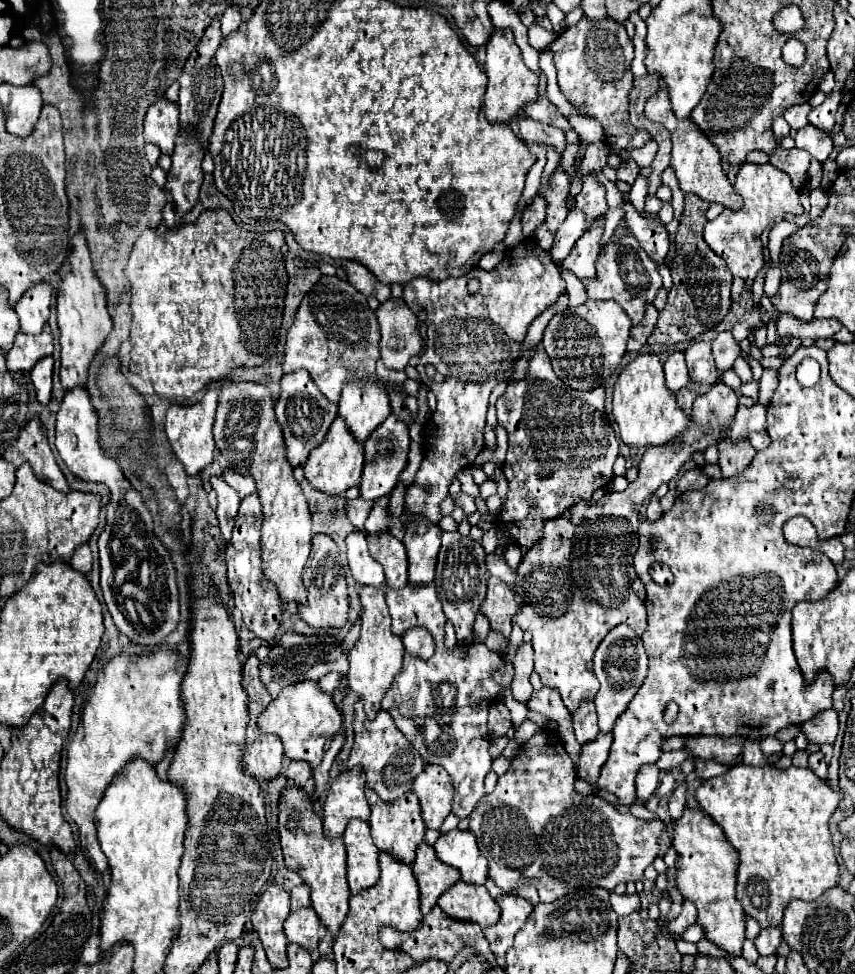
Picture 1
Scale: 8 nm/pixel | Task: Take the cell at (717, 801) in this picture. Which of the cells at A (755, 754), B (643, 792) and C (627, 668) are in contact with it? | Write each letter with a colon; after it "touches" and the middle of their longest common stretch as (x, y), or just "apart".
A: touches (753, 765)
B: apart
C: apart

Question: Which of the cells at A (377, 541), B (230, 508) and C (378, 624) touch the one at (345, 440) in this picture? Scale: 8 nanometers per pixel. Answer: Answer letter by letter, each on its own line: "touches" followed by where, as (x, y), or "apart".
A: apart
B: apart
C: apart

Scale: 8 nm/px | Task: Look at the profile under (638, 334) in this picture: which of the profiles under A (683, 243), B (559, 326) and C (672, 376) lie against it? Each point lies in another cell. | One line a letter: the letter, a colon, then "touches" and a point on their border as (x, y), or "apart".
A: touches (653, 327)
B: touches (628, 337)
C: apart

